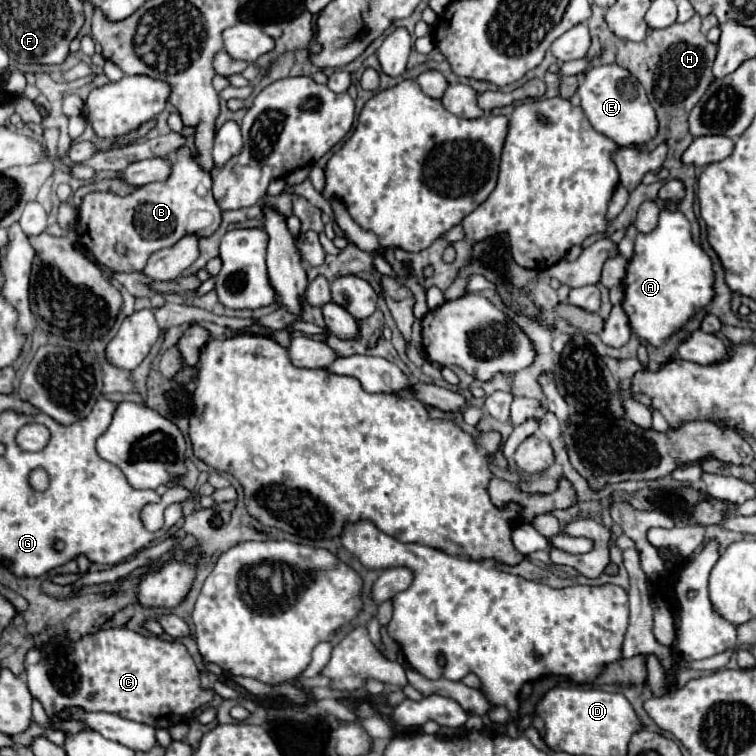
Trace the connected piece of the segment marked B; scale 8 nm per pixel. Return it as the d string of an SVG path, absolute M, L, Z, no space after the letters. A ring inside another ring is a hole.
M181 146L171 160L171 174L167 180L139 186L127 196L115 196L109 192L87 194L79 212L79 238L95 262L117 272L143 270L153 252L173 246L191 232L191 216L195 210L205 210L205 228L197 230L195 234L211 236L219 228L221 210L213 198L211 184L211 172L199 166L197 156L187 146ZM117 244L125 246L125 254L115 250Z

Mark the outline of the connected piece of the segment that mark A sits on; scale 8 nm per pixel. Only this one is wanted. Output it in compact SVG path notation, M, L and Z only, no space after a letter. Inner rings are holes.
M679 208L661 210L655 230L637 234L635 252L627 262L623 294L623 310L633 336L655 348L663 346L715 298L713 262L707 252L693 242L689 220Z

